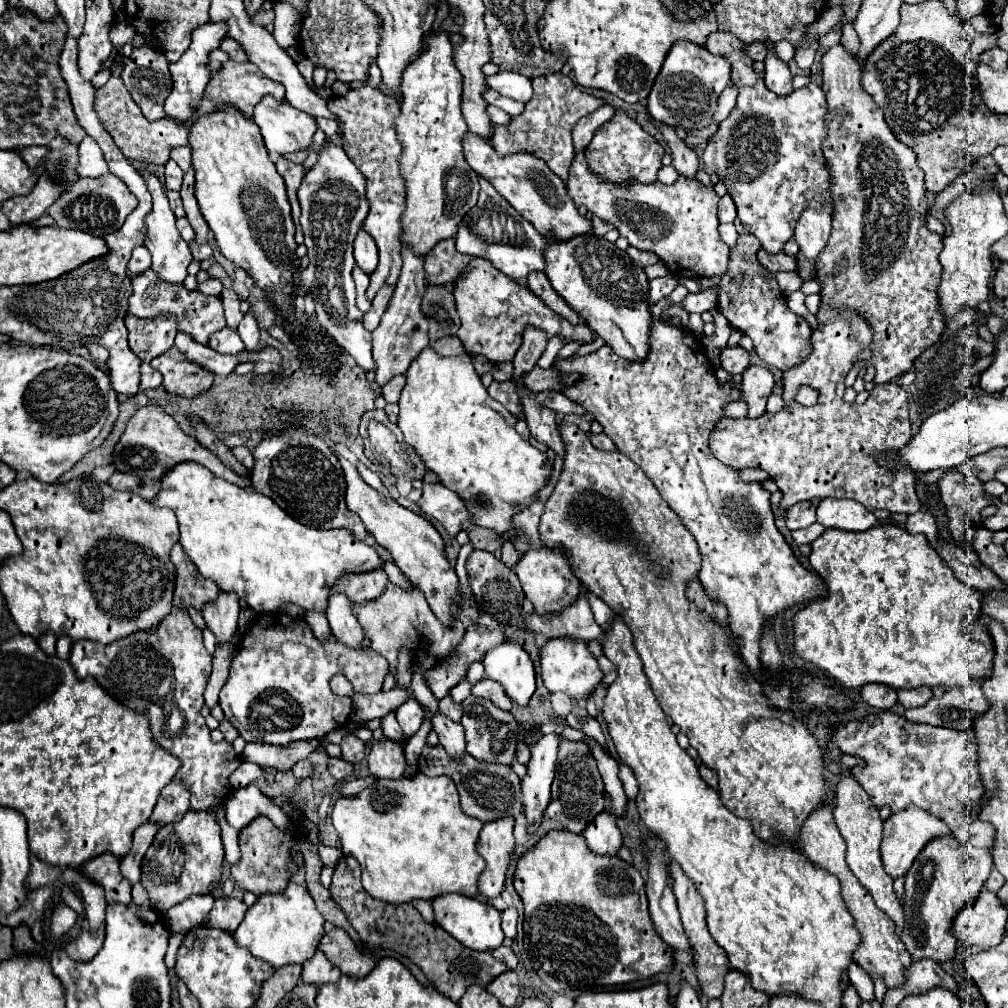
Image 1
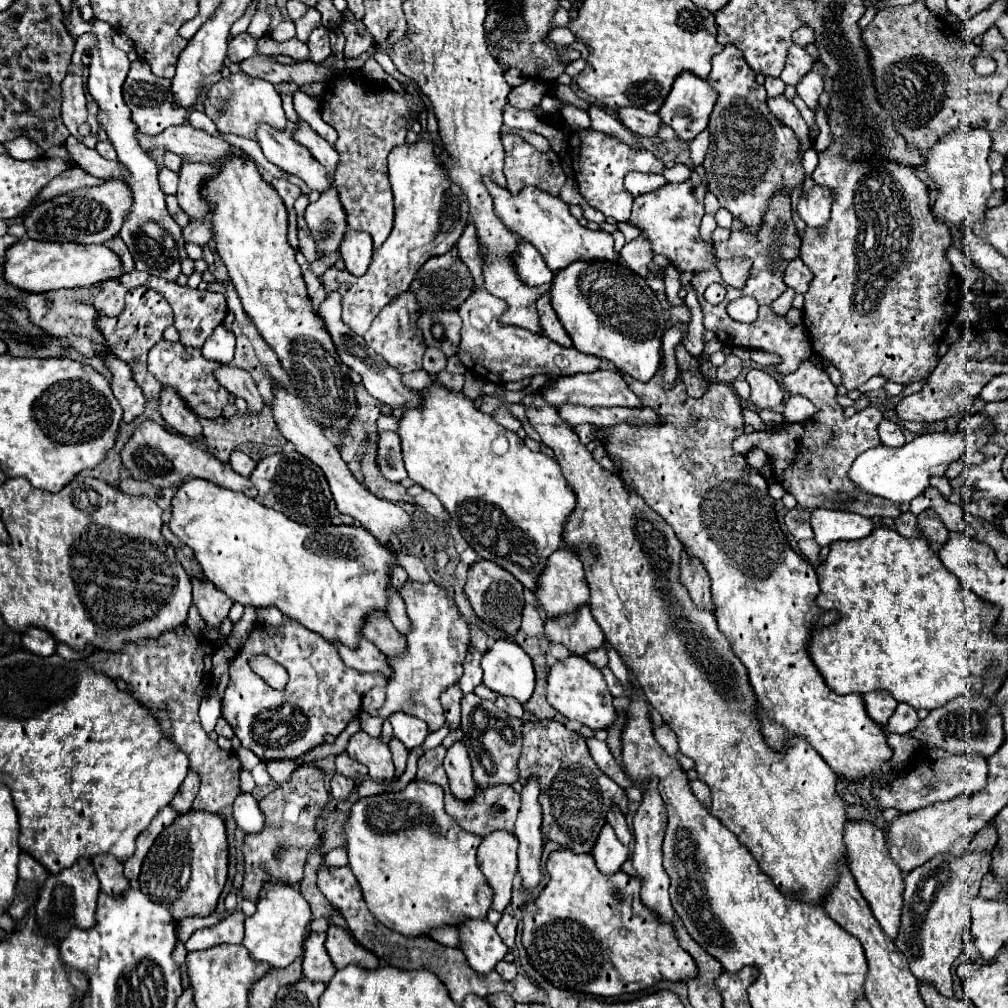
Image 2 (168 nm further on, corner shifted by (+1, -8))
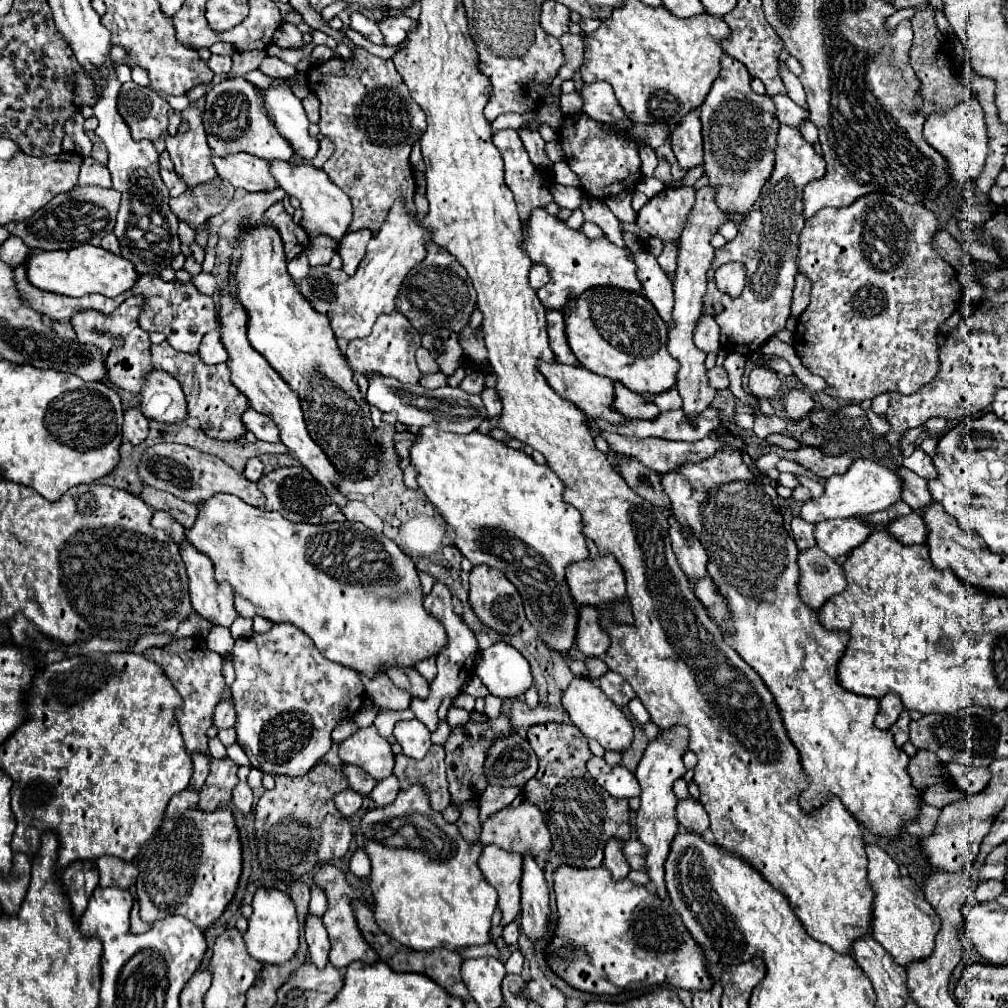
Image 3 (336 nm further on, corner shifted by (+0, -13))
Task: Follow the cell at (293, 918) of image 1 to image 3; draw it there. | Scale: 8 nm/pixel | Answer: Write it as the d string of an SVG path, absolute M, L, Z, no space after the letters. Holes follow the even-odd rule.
M259 887L253 895L251 907L253 913L249 917L249 929L243 935L247 943L247 951L261 963L277 965L289 961L299 947L299 923L289 895L275 887Z

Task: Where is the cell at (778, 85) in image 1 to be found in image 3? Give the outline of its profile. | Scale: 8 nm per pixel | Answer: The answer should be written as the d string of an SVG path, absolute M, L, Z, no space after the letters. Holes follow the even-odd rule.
M781 125L777 133L775 167L769 183L761 189L761 195L753 203L753 209L743 215L739 233L723 249L715 251L713 267L707 273L707 293L703 297L705 315L711 315L719 325L721 349L751 355L775 333L785 329L785 321L791 313L791 291L797 275L797 239L803 229L803 187L809 181L825 175L823 157L815 155L813 147L793 127ZM731 261L739 261L747 269L747 285L743 293L733 299L721 293L715 285L715 271ZM721 301L723 311L715 313L711 303Z

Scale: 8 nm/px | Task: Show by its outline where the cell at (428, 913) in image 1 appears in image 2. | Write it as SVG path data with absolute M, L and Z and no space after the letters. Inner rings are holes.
M438 926L430 930L430 936L446 946L458 946L458 934L452 926Z

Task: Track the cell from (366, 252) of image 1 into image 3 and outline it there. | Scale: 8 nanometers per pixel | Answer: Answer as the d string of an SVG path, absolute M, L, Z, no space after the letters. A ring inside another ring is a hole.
M369 229L347 233L339 245L339 257L343 259L343 271L347 275L353 275L365 255L365 245L371 239Z

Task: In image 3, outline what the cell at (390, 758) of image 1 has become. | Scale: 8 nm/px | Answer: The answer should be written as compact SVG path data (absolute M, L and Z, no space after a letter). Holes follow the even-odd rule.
M375 725L357 729L339 745L339 757L343 763L363 767L373 779L381 781L393 771L393 753L387 739L383 739Z

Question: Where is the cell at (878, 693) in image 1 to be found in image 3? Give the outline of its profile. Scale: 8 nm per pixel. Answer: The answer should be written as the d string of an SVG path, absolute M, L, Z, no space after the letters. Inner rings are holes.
M887 693L883 699L879 699L879 713L875 717L875 725L879 729L891 729L893 721L897 721L901 711L903 711L901 699L895 693Z

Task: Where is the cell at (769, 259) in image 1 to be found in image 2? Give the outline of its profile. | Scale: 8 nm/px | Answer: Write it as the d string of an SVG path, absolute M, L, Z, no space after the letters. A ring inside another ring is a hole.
M794 258L794 260L788 264L786 272L784 272L784 282L786 282L786 286L790 286L790 288L794 288L796 292L802 294L802 292L808 290L810 280L812 280L812 272L802 264L800 258Z

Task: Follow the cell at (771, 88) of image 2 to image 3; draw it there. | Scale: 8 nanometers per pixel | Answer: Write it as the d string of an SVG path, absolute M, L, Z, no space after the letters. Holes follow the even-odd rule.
M777 95L773 97L775 101L775 107L777 107L777 119L783 123L783 125L789 125L789 127L795 127L799 129L801 123L807 119L809 111L799 107L797 103L793 103L787 95Z

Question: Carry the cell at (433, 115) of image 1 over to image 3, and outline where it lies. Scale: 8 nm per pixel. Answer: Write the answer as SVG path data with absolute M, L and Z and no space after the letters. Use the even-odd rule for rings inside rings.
M397 201L379 233L371 237L367 253L353 277L341 269L337 271L329 265L319 265L309 269L309 275L297 283L297 289L317 313L329 317L337 339L363 339L371 333L371 327L379 315L395 311L395 297L401 281L417 263L425 259L425 243L429 241L431 237L421 227L421 217L407 215L405 205Z

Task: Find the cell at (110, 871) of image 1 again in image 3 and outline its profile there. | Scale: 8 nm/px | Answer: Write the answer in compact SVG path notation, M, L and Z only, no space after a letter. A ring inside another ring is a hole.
M99 857L97 867L101 873L101 887L121 887L127 889L137 879L135 863L127 863L117 857Z

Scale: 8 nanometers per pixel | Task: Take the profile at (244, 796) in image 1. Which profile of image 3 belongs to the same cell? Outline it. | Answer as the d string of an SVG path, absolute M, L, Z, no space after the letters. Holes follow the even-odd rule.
M239 781L233 789L233 803L235 807L241 811L241 813L249 813L251 811L251 803L253 803L253 793L251 793L251 787L243 781Z

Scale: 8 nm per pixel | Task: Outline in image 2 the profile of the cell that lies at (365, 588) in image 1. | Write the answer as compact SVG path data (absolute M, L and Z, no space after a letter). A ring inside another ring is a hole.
M372 612L372 616L368 616L368 620L364 622L362 634L380 648L382 654L386 656L398 656L404 652L406 648L406 640L404 636L394 628L394 624L390 622L386 612Z

